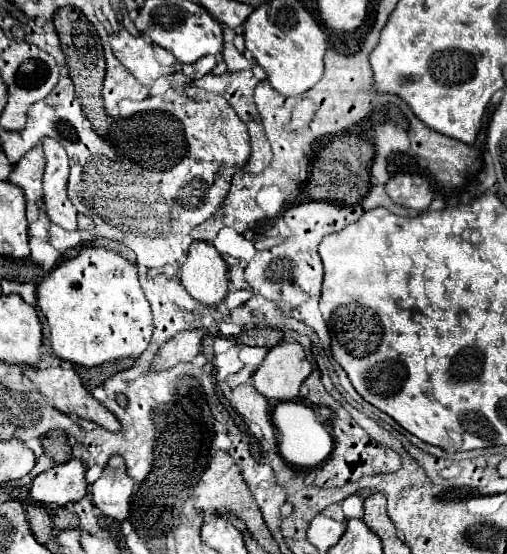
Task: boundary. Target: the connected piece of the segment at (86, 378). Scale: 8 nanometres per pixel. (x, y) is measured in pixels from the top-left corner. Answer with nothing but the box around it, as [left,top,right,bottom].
[75,363,115,391]

